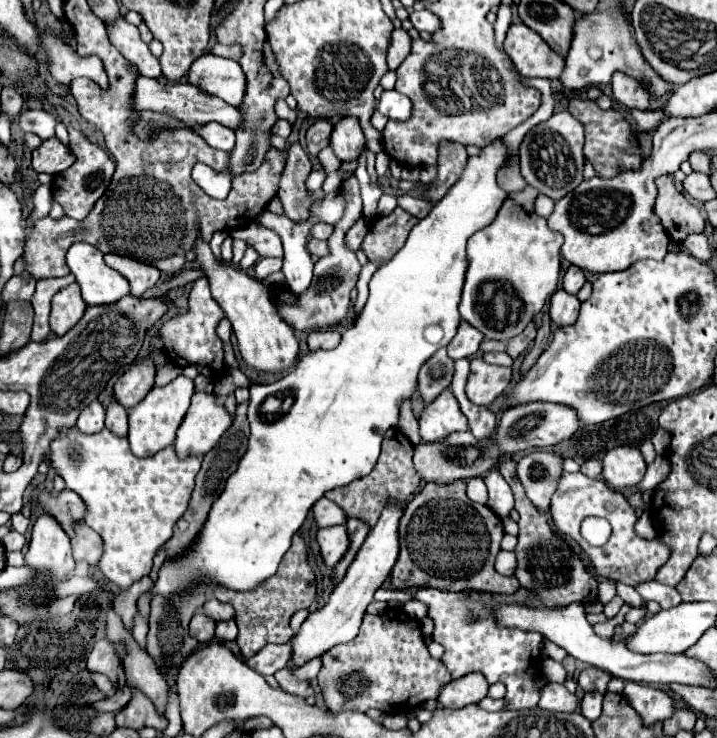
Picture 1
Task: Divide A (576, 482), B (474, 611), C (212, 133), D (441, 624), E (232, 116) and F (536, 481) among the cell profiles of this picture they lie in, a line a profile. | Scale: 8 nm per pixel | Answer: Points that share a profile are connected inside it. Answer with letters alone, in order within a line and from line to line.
A
B D
C
E
F

